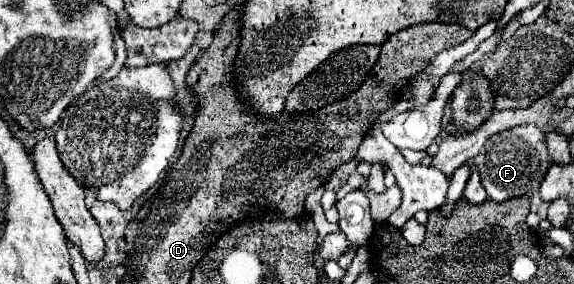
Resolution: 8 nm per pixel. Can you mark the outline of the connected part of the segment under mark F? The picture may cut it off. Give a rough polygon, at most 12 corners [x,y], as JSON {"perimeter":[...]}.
{"perimeter":[[536,125],[500,131],[474,159],[488,197],[538,191],[550,167]]}

